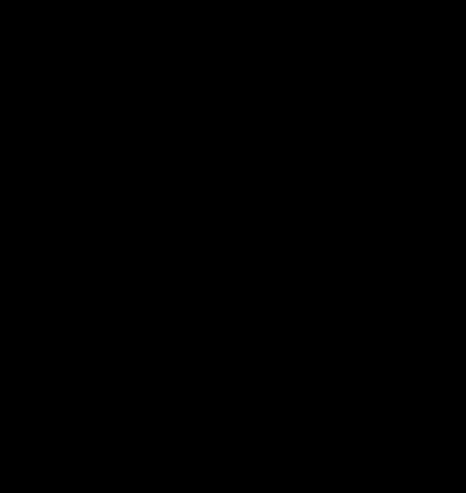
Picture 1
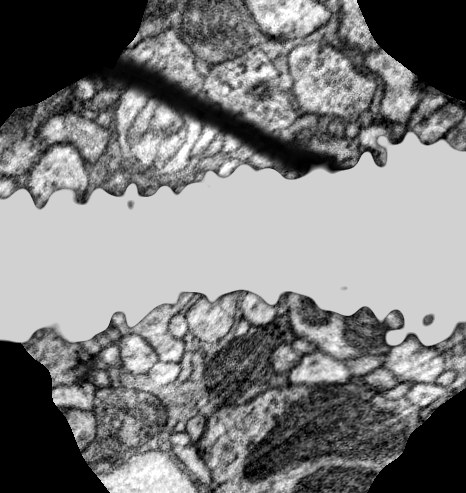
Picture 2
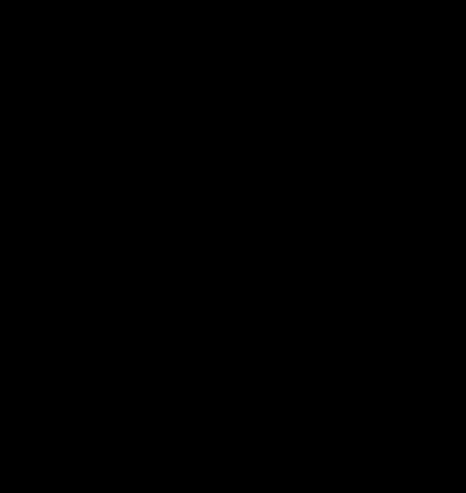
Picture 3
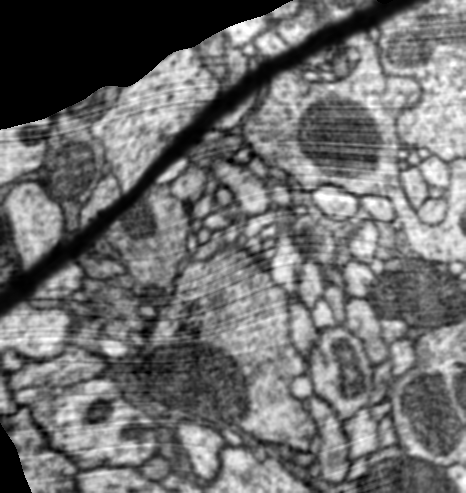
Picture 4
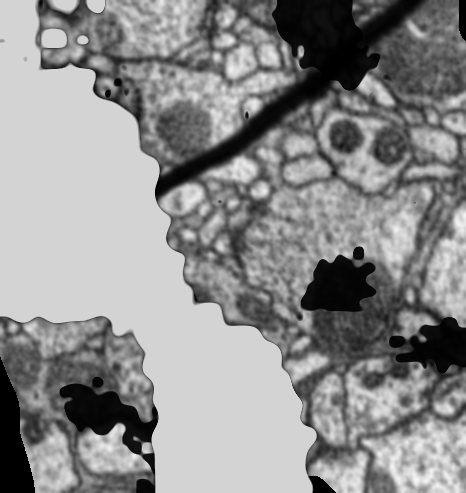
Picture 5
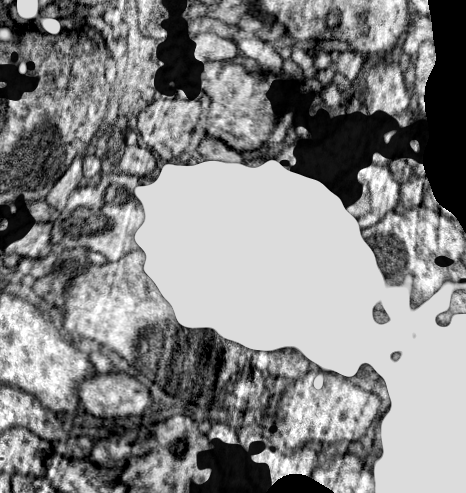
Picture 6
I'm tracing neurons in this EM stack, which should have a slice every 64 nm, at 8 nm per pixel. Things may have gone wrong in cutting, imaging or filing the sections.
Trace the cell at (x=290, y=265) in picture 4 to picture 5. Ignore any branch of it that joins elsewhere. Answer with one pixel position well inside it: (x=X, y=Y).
(x=239, y=169)

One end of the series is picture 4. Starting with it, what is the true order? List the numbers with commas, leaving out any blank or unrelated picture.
4, 5, 2, 6

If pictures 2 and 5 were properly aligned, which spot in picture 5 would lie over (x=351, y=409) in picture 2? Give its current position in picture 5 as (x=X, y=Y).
(x=416, y=84)

